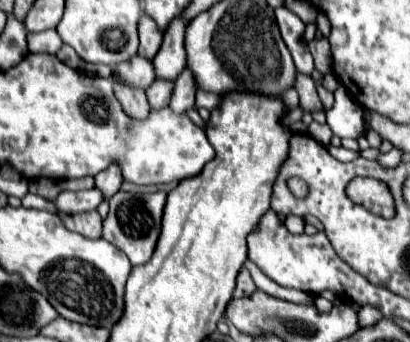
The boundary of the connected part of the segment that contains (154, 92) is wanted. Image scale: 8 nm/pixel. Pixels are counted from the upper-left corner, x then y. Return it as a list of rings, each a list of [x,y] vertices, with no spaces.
[[[156,79],[156,83],[152,83],[152,87],[146,89],[146,95],[150,99],[150,107],[152,109],[162,109],[170,103],[170,95],[174,89],[174,81],[164,81],[164,79]]]

